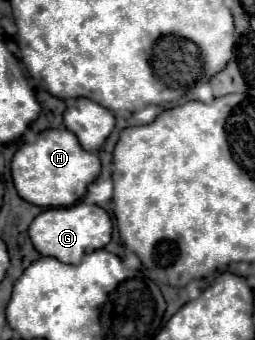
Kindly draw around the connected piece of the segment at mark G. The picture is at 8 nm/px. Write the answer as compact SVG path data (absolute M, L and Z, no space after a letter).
M76 203L72 207L58 207L58 209L46 209L44 213L40 213L30 229L28 235L36 247L36 251L40 255L48 255L54 257L62 263L70 263L76 265L80 263L84 253L102 249L110 243L110 235L112 235L112 219L110 215L98 207L98 205L88 205L88 203Z

